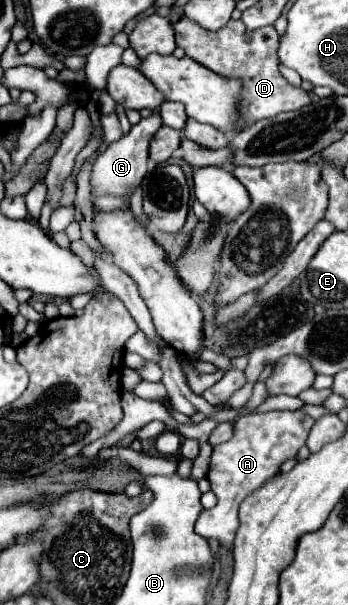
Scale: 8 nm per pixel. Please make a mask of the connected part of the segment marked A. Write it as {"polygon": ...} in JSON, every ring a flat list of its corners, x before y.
{"polygon":[[302,410,296,412,264,412,264,414,248,414,242,416,234,424,232,440,214,446,210,456,210,468,206,478,212,484,212,492,218,498,218,504,210,510,202,510,196,520,196,534,204,536,206,540,214,538,224,548,234,546,234,536,238,530,238,506,242,500,252,494,252,490,260,488,262,482,270,480,274,474,280,472,280,466,286,458,294,456,308,438,314,420,306,416]]}

